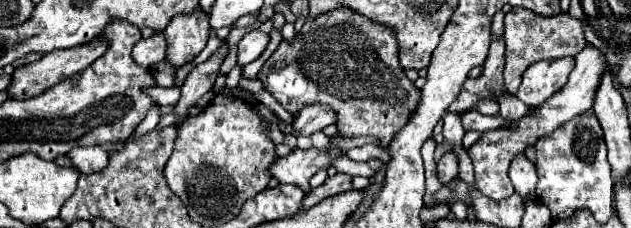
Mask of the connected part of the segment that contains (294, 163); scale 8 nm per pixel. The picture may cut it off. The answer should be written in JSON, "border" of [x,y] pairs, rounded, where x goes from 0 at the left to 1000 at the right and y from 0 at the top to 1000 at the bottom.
{"border":[[[521,618],[518,654],[521,662],[515,662],[515,671],[499,654],[499,645],[493,645],[487,662],[471,654],[455,689],[442,689],[429,732],[429,768],[436,785],[442,785],[445,803],[461,803],[461,811],[471,811],[480,838],[487,838],[490,829],[490,785],[502,750],[521,741],[531,680],[534,689],[544,680],[544,654],[537,636],[531,636],[528,618]]]}

